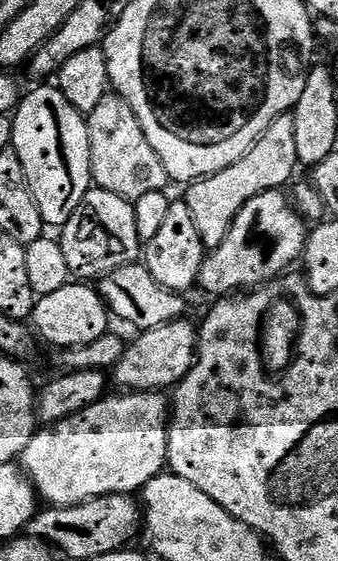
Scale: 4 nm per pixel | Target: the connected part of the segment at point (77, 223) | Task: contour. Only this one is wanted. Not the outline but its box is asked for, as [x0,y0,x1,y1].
[60,188,143,280]

